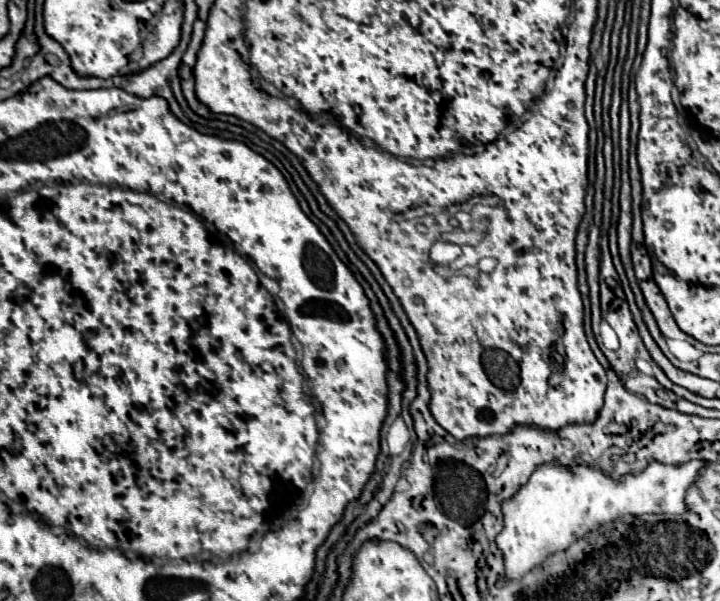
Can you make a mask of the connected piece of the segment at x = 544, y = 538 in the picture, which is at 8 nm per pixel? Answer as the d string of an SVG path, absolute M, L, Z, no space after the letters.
M693 460L681 466L665 466L653 462L645 472L637 476L623 476L617 482L607 478L603 472L585 466L565 468L557 462L539 466L529 484L523 486L511 500L503 502L505 526L497 536L497 546L505 554L507 578L529 572L533 566L541 564L547 554L567 548L577 536L621 514L685 512L685 492L697 478L701 466L701 460Z

